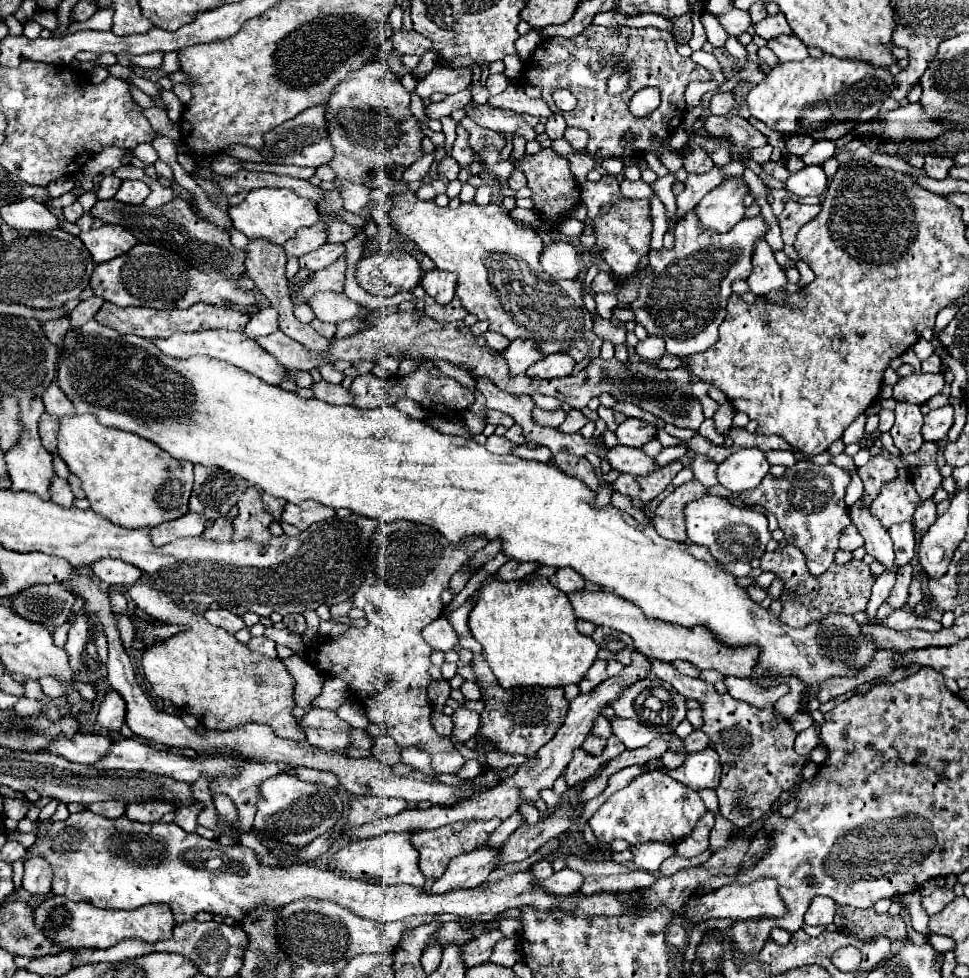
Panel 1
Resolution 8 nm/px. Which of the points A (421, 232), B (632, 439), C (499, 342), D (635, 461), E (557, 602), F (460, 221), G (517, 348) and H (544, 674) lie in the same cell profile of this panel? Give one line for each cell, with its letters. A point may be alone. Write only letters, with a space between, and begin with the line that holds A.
A F
B
C
D
E H
G

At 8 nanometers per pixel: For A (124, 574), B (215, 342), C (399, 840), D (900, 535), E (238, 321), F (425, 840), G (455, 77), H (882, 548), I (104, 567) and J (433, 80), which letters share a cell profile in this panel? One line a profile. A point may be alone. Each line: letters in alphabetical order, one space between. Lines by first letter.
A I
B
C
D
E
F
G J
H

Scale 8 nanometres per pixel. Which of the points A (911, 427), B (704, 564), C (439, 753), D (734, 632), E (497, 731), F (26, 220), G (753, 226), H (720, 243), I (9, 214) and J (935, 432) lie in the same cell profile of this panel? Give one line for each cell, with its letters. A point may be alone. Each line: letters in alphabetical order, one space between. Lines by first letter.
A
B D
C
E
F I
G H
J

